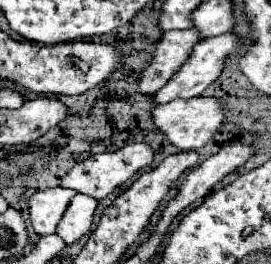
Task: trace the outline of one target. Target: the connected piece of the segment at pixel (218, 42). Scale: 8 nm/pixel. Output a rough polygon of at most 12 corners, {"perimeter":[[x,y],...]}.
{"perimeter":[[234,34],[204,38],[156,104],[190,100],[220,76],[240,46]]}

